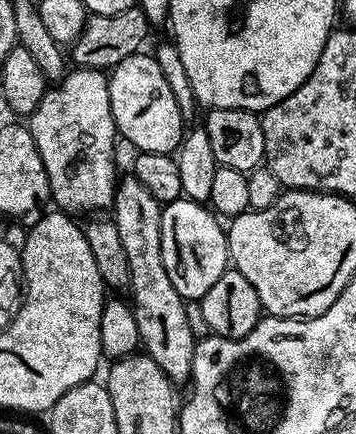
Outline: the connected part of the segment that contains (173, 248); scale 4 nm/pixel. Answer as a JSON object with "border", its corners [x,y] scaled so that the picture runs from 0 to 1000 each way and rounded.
{"border":[[[511,449],[492,463],[478,463],[452,486],[452,558],[458,560],[458,618],[480,643],[480,654],[522,694],[562,694],[607,647],[646,618],[643,569],[635,535],[607,514],[596,479],[579,477],[562,463],[534,463]]]}

